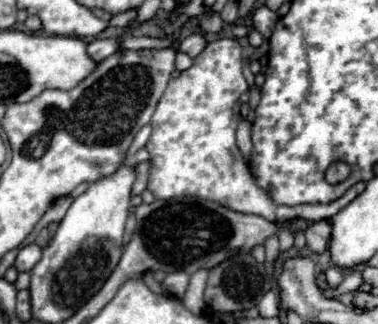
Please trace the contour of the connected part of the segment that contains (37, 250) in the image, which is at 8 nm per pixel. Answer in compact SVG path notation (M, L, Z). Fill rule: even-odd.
M30 243L26 247L20 249L18 257L16 257L16 269L22 273L22 271L30 271L38 261L40 261L40 255L42 255L42 247L36 245L36 243Z

